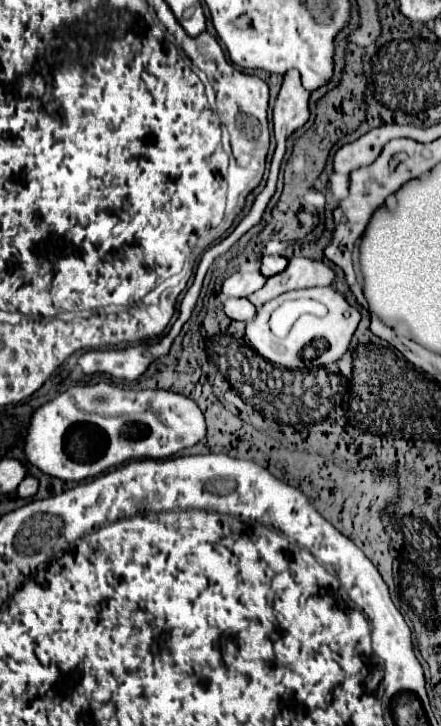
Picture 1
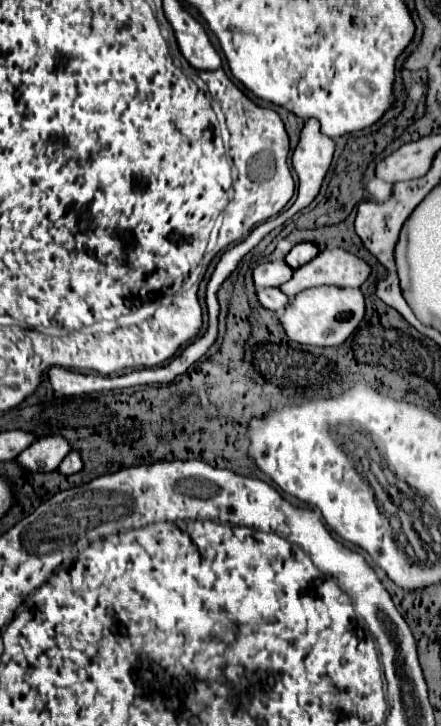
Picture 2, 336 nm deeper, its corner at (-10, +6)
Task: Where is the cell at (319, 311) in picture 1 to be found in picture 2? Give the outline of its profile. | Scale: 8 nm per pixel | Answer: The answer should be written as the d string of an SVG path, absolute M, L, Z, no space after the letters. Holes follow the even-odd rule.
M312 287L300 291L278 315L290 341L316 347L340 347L364 319L364 297L360 289Z

